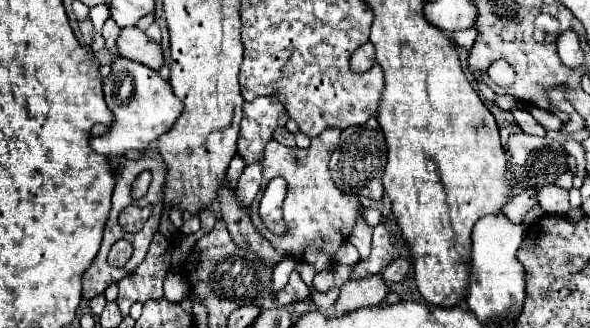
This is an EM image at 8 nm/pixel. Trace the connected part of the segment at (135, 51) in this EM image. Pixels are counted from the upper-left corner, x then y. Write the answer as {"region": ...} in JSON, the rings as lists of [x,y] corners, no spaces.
{"region":[[[124,27],[118,37],[120,55],[132,61],[138,61],[150,69],[160,69],[164,65],[162,47],[156,41],[150,41],[144,31],[138,27]]]}

